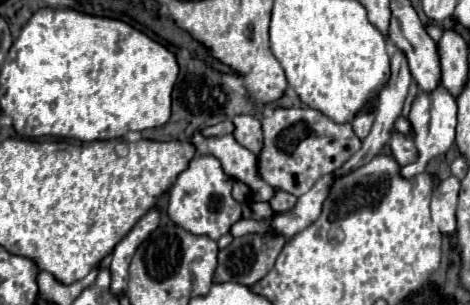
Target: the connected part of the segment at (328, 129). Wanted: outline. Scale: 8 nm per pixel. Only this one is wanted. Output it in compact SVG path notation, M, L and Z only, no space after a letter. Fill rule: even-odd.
M275 108L273 116L263 118L261 126L263 126L263 150L257 156L257 172L273 190L283 190L293 196L303 196L321 176L337 170L361 148L361 140L355 136L349 124L337 124L313 108Z

